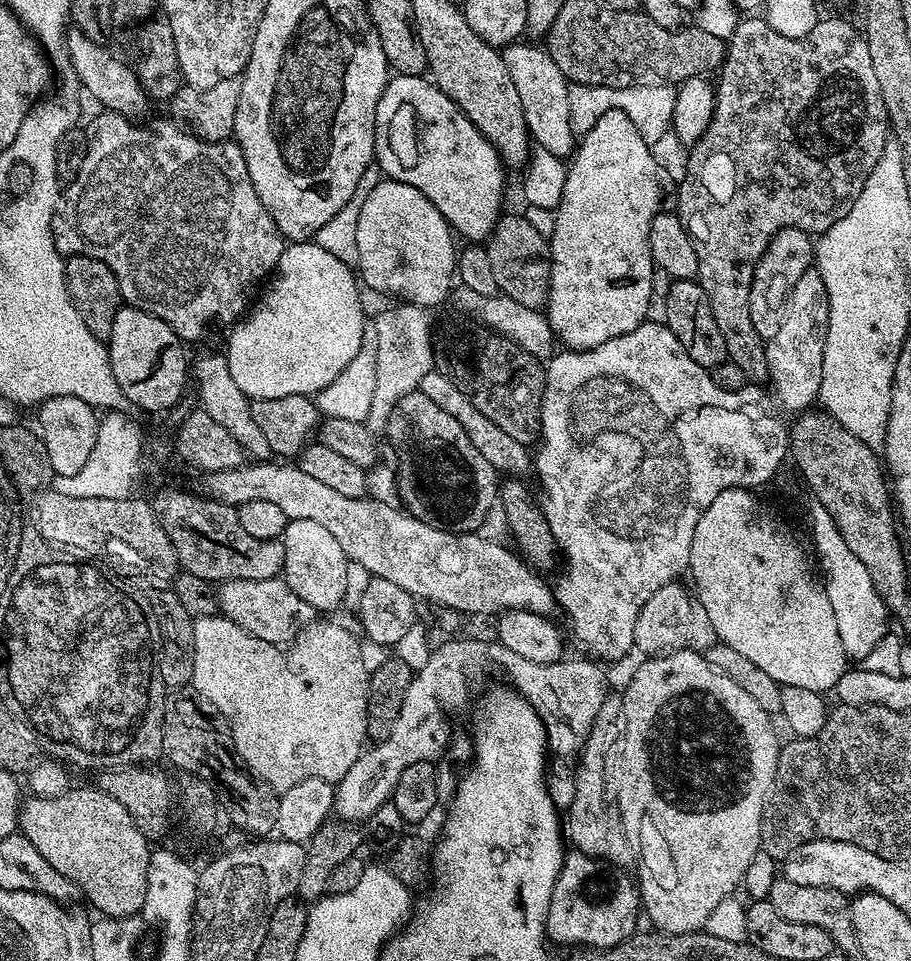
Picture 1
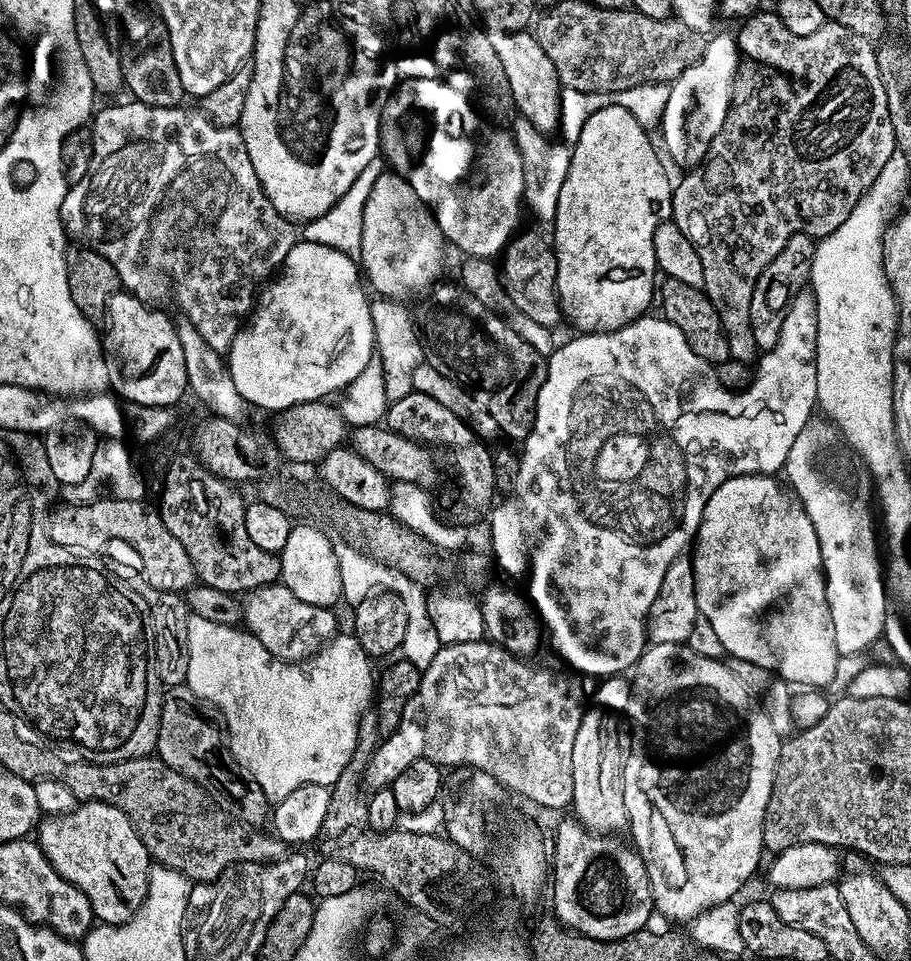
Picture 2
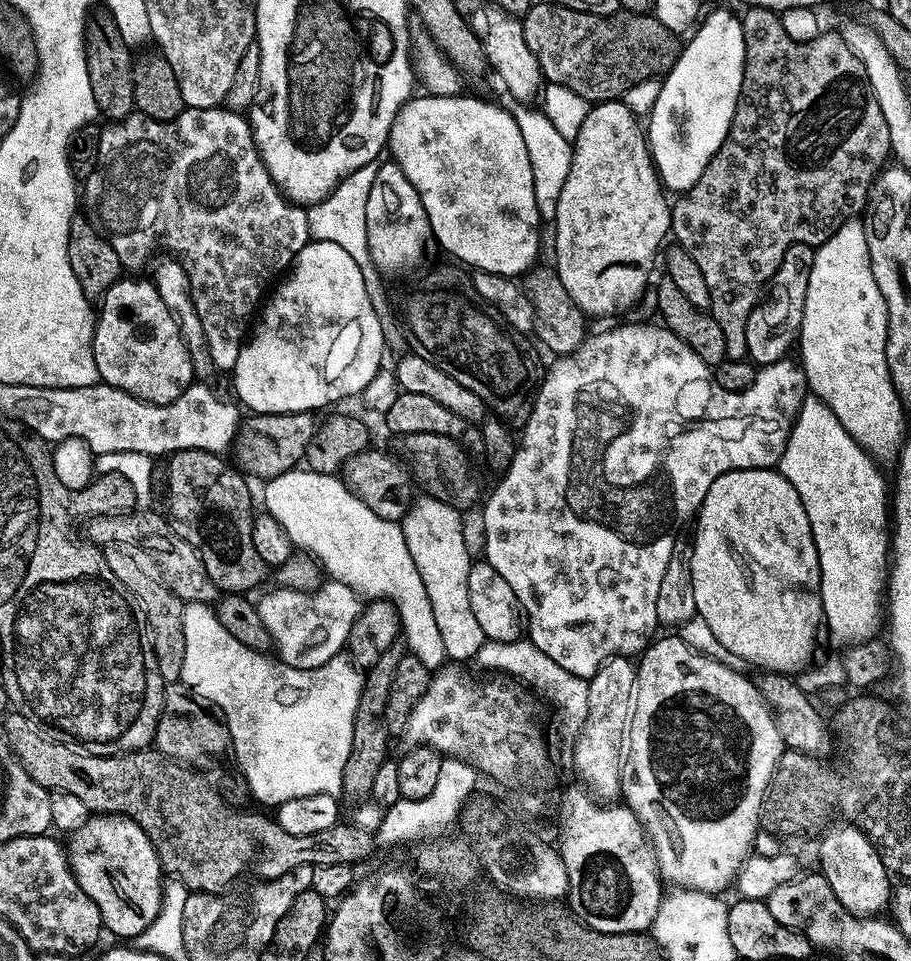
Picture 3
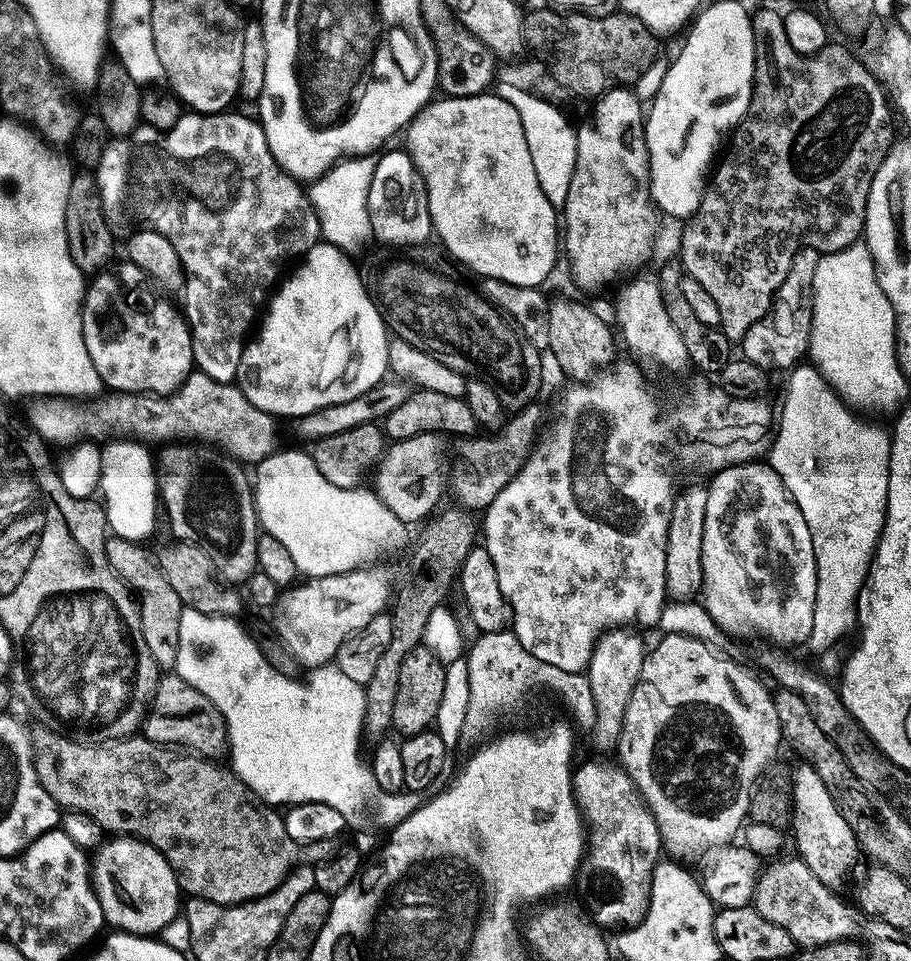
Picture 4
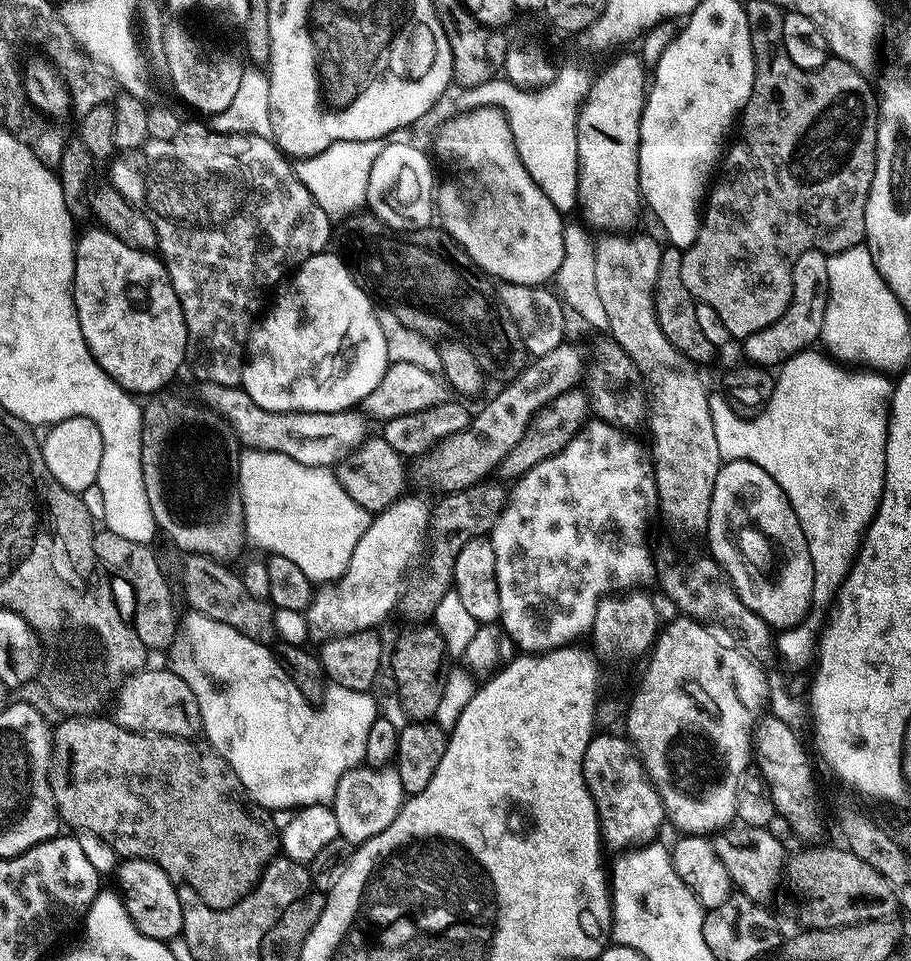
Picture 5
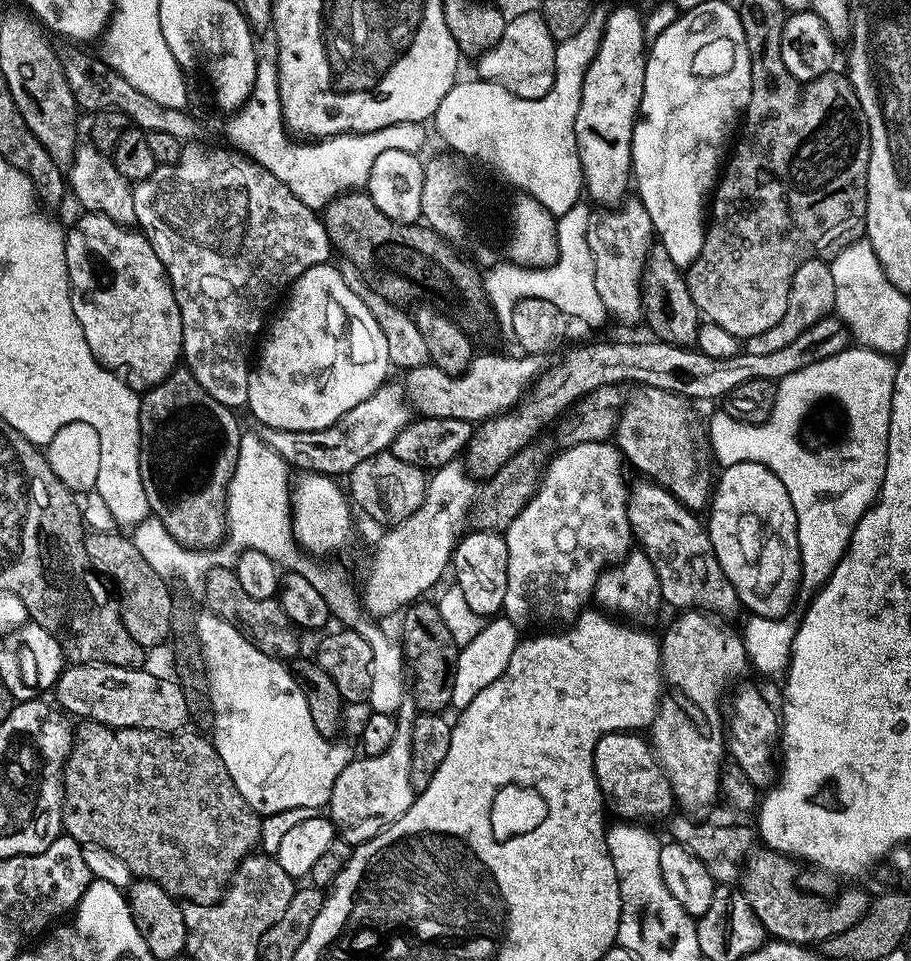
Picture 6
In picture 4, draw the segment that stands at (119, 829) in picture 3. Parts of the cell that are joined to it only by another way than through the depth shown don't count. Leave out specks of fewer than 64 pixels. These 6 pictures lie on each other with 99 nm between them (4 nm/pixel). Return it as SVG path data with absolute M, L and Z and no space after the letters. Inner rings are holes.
M128 836L105 839L91 857L90 871L92 878L112 876L120 884L122 884L122 878L128 882L132 876L136 876L136 884L132 888L136 888L136 892L142 892L142 896L146 900L146 922L148 922L146 926L150 928L150 938L163 932L164 928L181 911L182 889L180 883L176 881L176 871L170 866L170 862L166 862L166 858L161 852L154 850L154 846L145 844L142 840ZM138 876L144 876L144 882L140 882ZM138 882L144 886L140 888Z

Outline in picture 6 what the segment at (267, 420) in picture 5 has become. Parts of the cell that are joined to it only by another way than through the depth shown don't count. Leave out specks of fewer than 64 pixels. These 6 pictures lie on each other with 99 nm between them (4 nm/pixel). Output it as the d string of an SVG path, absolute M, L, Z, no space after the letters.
M385 382L378 390L374 390L374 394L370 394L370 398L366 398L366 402L358 402L354 410L342 414L338 422L322 430L290 432L277 428L264 428L263 440L281 456L288 466L293 469L301 468L299 470L301 473L333 478L343 477L352 472L354 466L358 466L358 462L391 449L396 435L413 419L414 412L410 407L405 385L392 383Z

